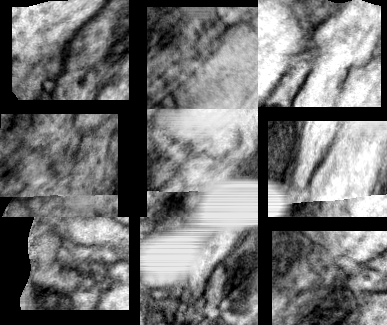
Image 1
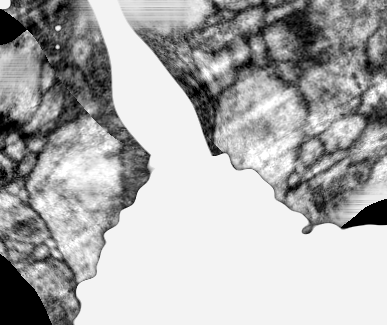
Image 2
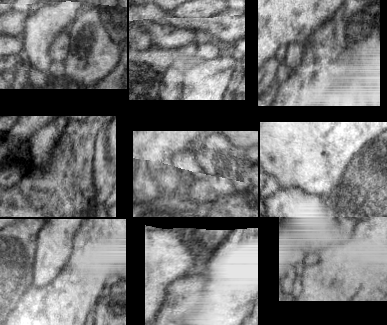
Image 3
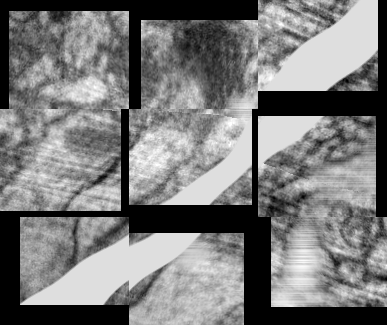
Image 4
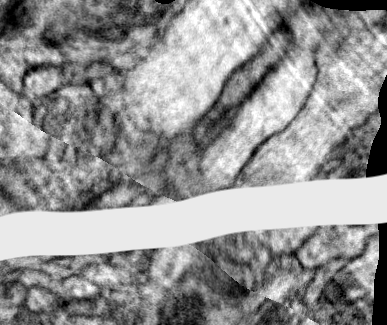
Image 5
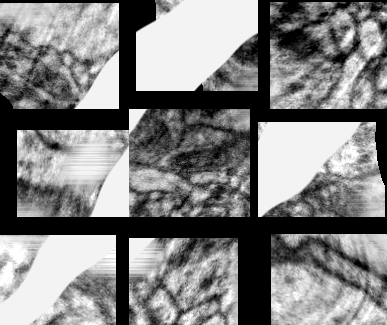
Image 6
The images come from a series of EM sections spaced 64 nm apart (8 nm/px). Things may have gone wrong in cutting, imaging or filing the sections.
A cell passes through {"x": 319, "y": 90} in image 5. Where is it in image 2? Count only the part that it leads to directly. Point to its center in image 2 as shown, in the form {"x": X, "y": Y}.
{"x": 72, "y": 186}

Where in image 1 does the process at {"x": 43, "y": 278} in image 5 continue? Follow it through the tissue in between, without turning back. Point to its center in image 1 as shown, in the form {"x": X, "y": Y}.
{"x": 106, "y": 255}

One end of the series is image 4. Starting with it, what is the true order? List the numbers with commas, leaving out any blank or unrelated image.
4, 5, 6, 1, 3, 2

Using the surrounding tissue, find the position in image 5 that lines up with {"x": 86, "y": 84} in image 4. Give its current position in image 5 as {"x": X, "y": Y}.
{"x": 280, "y": 291}

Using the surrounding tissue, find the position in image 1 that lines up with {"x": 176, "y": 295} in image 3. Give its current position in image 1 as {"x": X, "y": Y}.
{"x": 290, "y": 67}

